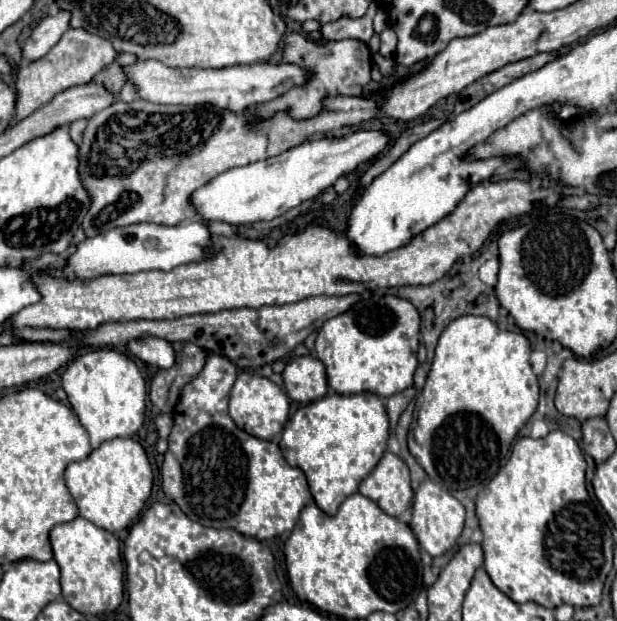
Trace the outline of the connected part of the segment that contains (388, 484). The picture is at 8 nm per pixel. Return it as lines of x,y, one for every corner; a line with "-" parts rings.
386,451
374,471
360,483
358,491
376,501
384,513
400,517
412,501
412,485
406,463

